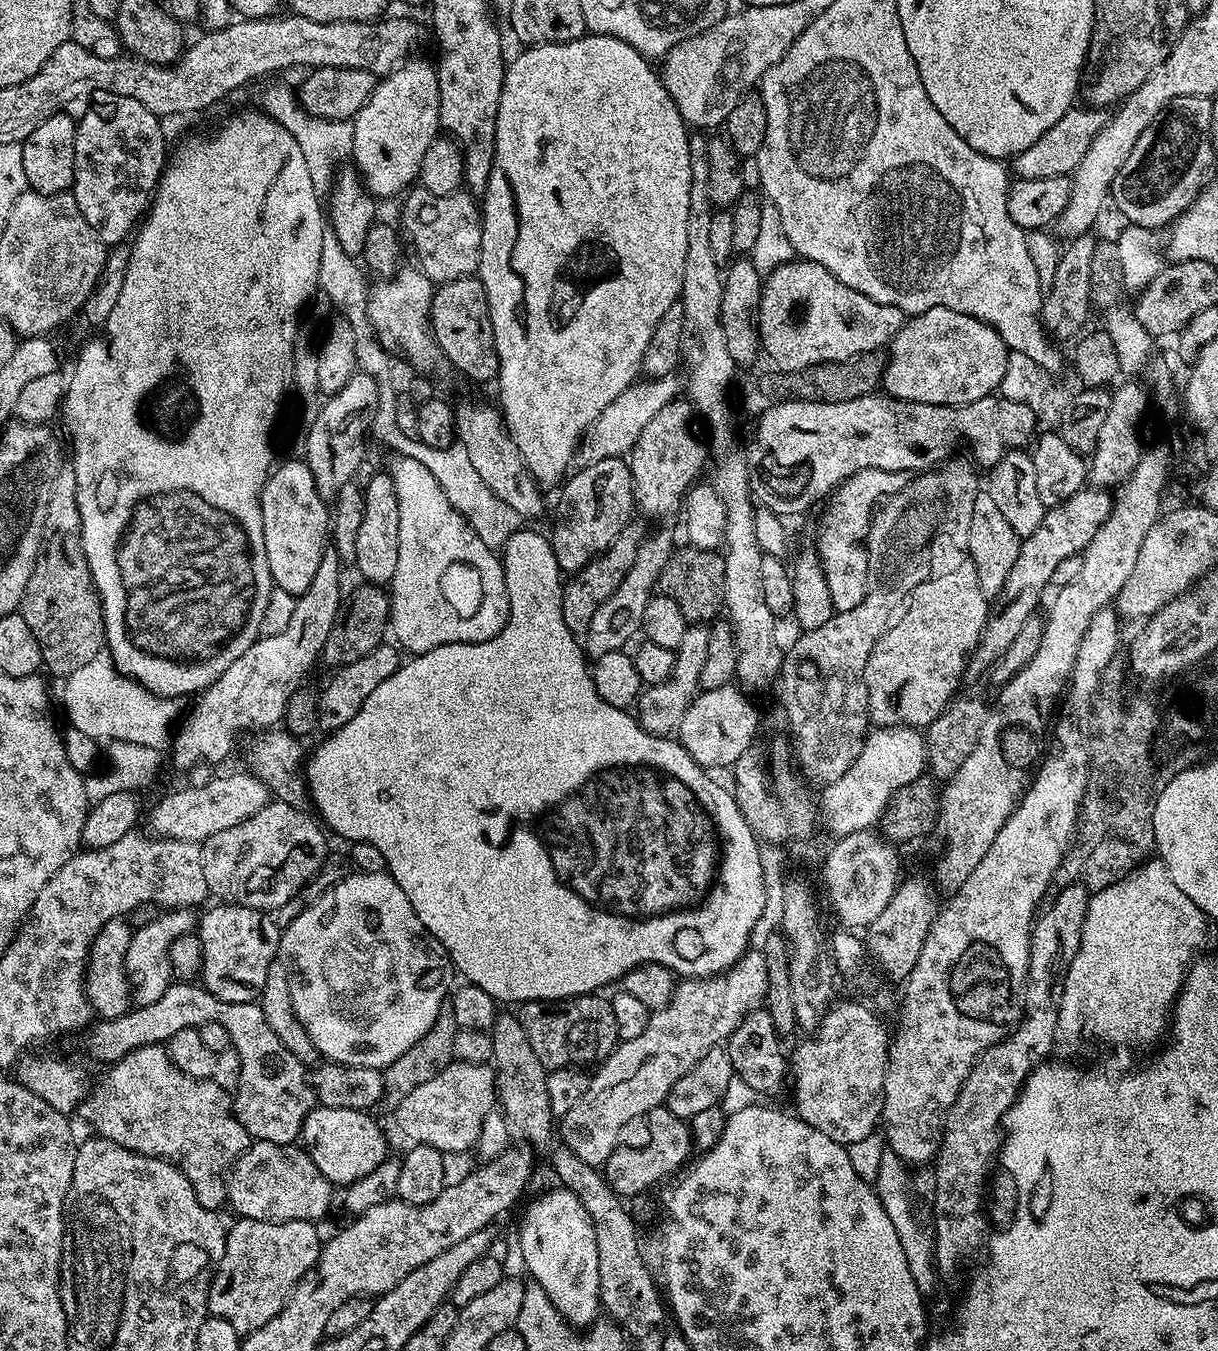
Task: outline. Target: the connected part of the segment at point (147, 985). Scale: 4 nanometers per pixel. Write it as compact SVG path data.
M173 908L161 911L160 916L150 926L142 926L133 931L130 946L126 950L125 969L128 974L130 996L137 1005L158 1002L162 994L174 983L170 970L170 946L174 938L193 931L197 927L198 916L191 908Z

